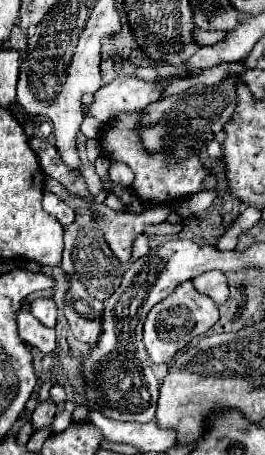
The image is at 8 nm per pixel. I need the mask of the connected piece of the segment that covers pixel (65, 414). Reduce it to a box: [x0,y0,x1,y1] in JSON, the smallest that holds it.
[52,402,78,432]

